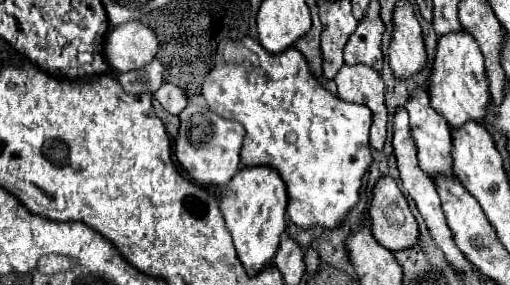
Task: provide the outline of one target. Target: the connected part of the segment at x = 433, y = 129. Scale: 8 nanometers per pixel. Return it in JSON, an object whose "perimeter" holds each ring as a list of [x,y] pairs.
{"perimeter":[[[417,89],[407,103],[407,111],[411,121],[411,135],[419,149],[419,167],[423,169],[423,173],[427,173],[433,181],[435,177],[439,177],[439,173],[447,173],[447,177],[455,177],[453,157],[451,157],[451,129],[443,121],[443,117],[431,107],[429,95],[423,89]]]}

